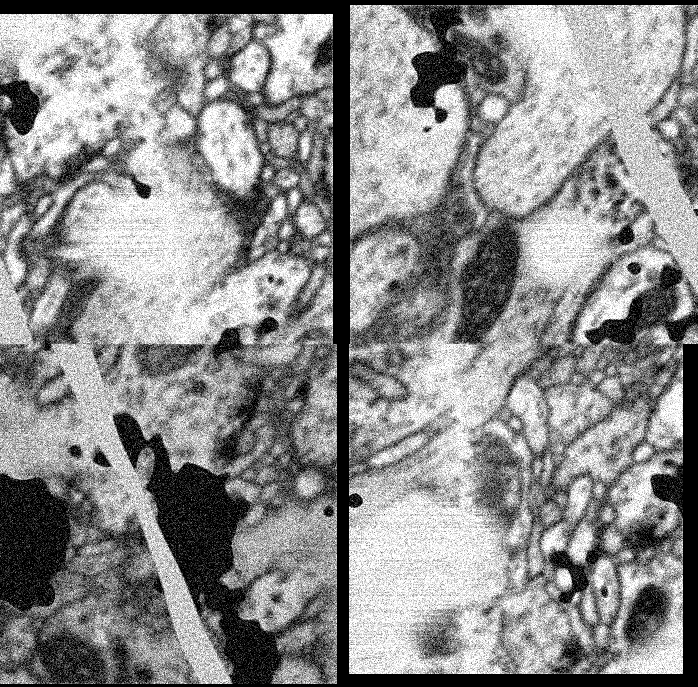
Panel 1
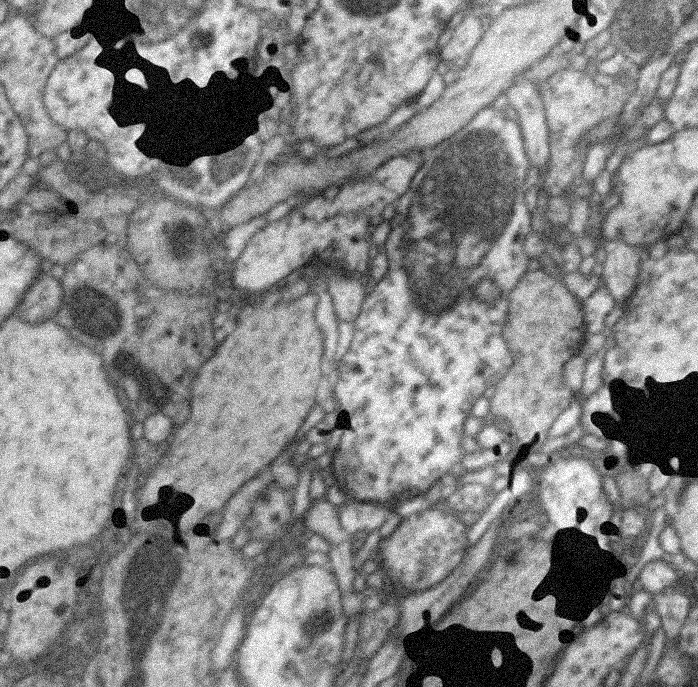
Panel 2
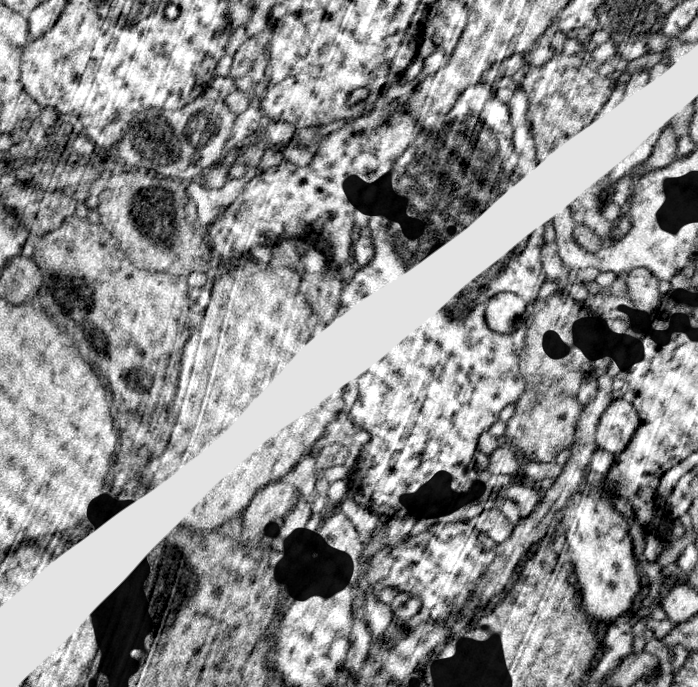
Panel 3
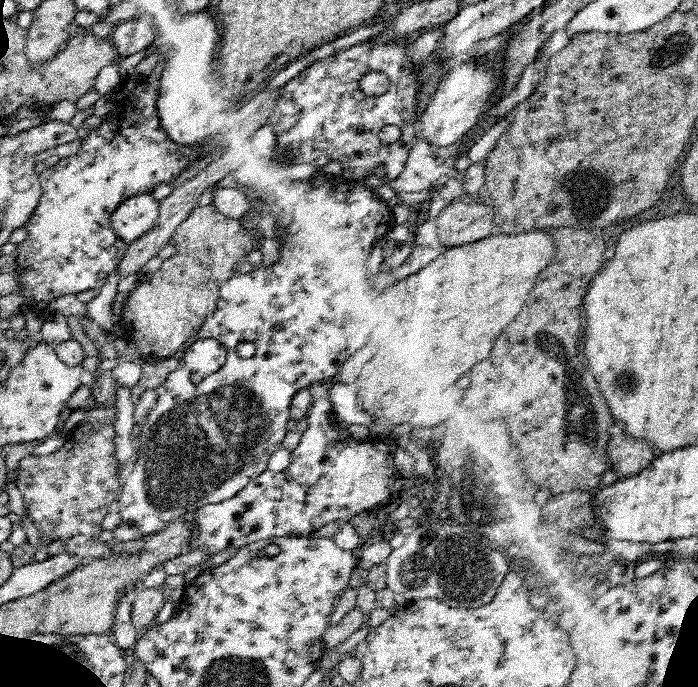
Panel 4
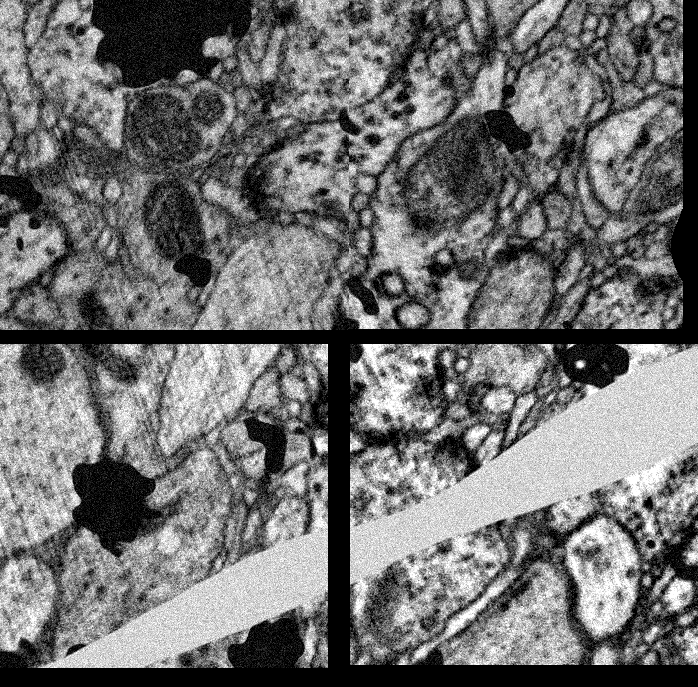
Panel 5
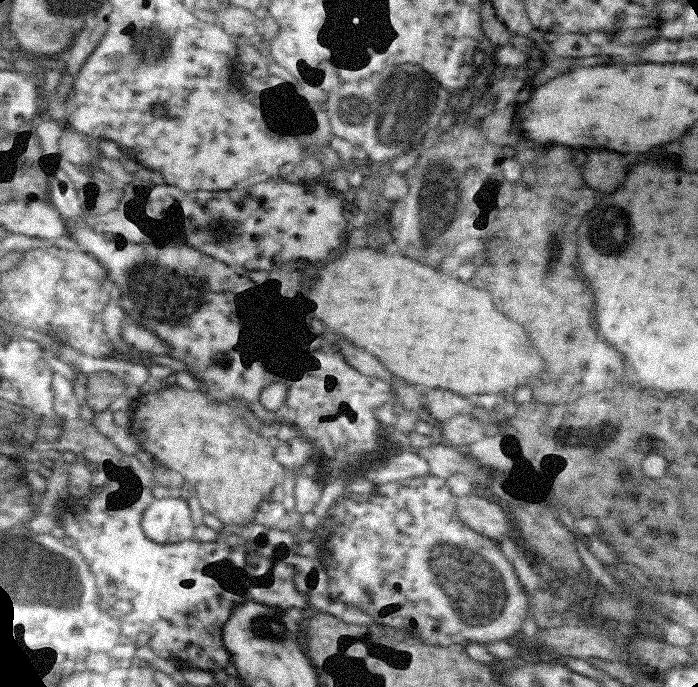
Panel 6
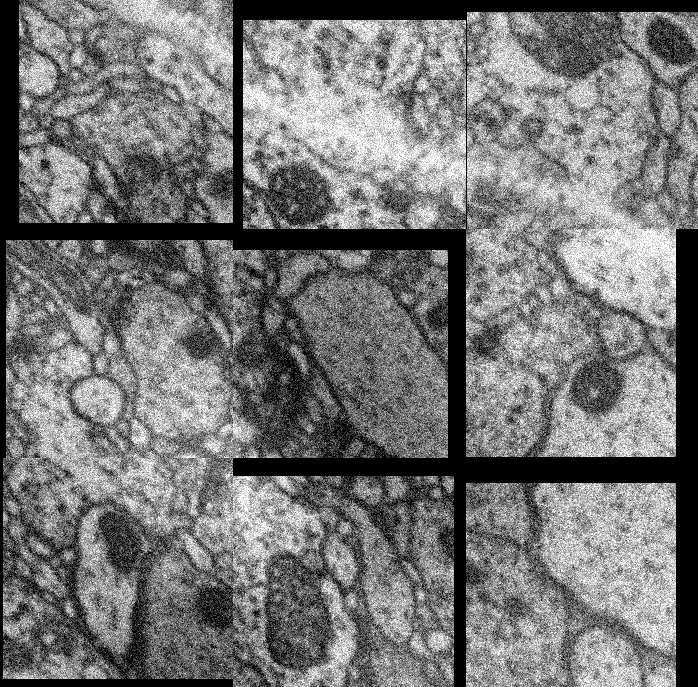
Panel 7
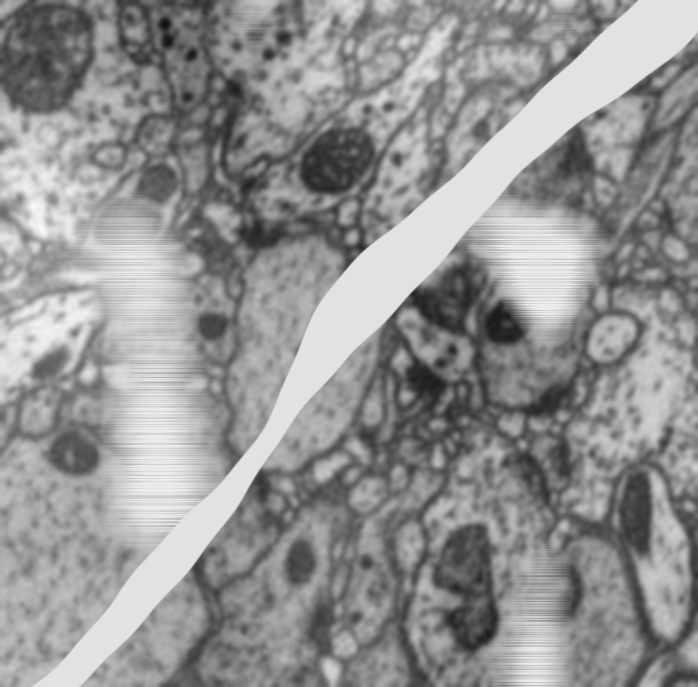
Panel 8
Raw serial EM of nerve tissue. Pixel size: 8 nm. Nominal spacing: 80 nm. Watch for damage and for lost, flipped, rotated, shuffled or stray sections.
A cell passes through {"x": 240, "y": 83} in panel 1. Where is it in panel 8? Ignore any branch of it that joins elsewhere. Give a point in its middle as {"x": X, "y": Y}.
{"x": 612, "y": 335}

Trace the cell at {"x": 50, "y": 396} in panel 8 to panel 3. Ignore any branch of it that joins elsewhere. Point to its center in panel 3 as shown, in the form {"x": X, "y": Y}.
{"x": 21, "y": 281}

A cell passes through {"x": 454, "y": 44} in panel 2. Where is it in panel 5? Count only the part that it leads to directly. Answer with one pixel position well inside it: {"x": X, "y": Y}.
{"x": 451, "y": 9}

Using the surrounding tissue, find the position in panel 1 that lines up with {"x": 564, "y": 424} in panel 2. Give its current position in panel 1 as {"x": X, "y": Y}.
{"x": 213, "y": 75}

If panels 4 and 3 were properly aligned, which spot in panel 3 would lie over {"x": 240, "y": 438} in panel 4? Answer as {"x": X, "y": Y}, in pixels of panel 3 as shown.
{"x": 418, "y": 210}

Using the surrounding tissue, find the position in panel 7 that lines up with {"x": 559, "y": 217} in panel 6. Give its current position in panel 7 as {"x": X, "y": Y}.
{"x": 560, "y": 343}

